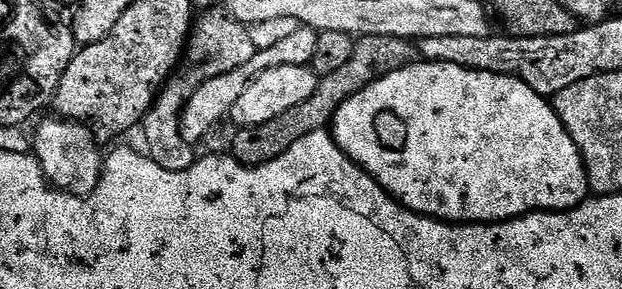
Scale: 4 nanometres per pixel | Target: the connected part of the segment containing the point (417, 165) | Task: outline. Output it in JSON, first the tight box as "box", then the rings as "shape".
{"box":[333,61,589,223],"shape":[[[416,61],[405,69],[397,69],[397,73],[389,73],[389,77],[374,79],[369,86],[361,89],[361,93],[346,99],[335,114],[333,134],[335,144],[361,170],[373,176],[402,207],[408,207],[413,213],[430,219],[442,219],[445,223],[504,223],[506,219],[516,219],[533,211],[572,211],[580,203],[586,203],[589,198],[587,166],[583,164],[573,137],[569,137],[548,96],[538,95],[529,85],[525,85],[525,81],[514,79],[512,75],[474,71],[448,63]]]}

